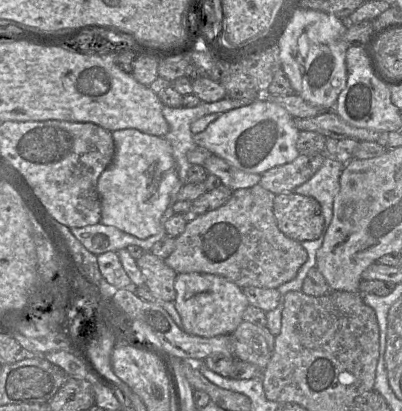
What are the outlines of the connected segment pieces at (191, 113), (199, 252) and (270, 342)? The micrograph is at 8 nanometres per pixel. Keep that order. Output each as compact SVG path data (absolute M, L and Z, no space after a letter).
M228 97L211 103L201 101L199 105L192 108L163 106L162 113L169 124L169 131L164 137L172 147L178 171L172 196L177 196L186 183L191 166L187 153L197 147L193 136L203 132L222 113L239 107L242 107L242 101Z
M259 183L250 188L233 191L224 205L187 222L183 233L175 238L175 248L164 260L165 263L177 274L191 272L215 274L241 288L247 286L278 288L294 279L300 267L307 261L308 253L301 242L289 238L278 228L273 211L275 196Z
M243 320L230 334L236 359L257 365L264 370L274 352L275 336L267 326Z

